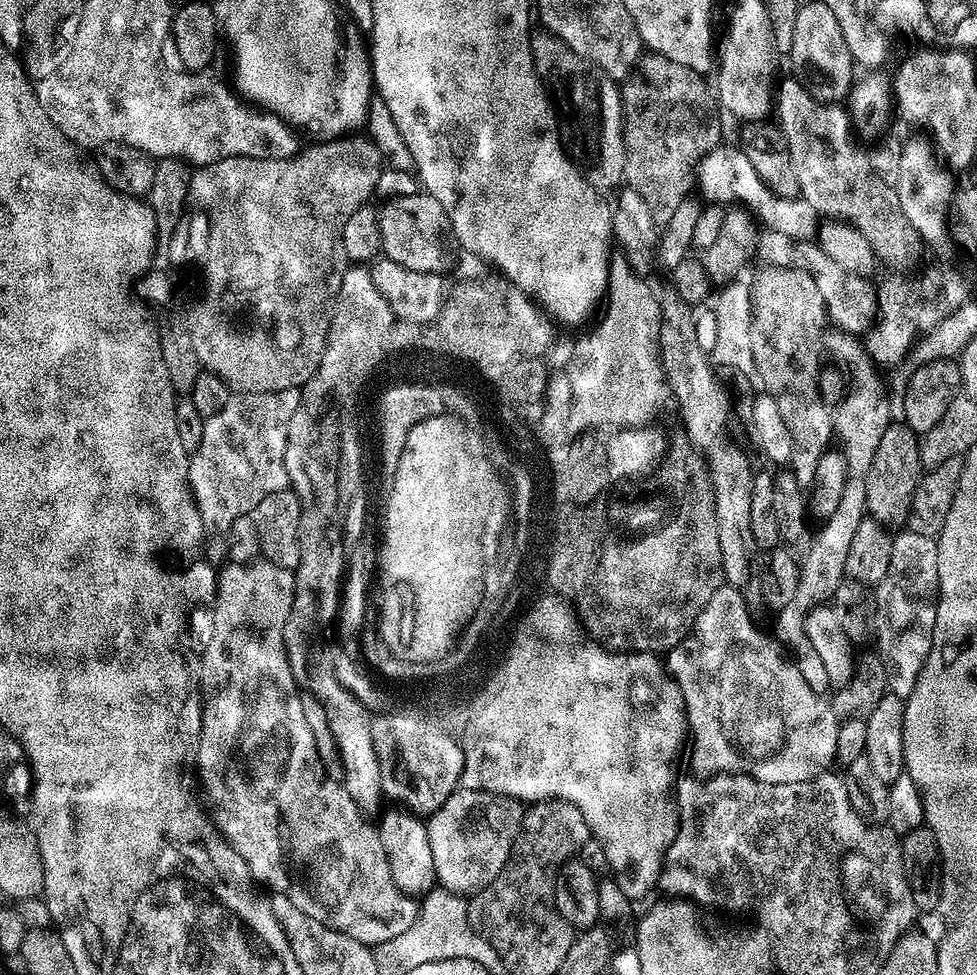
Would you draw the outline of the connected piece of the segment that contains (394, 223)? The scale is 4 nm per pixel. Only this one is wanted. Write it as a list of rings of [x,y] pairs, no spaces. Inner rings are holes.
[[[419,190],[409,196],[398,196],[383,201],[378,211],[380,213],[380,246],[387,259],[398,262],[398,266],[406,266],[406,270],[418,270],[422,274],[438,274],[441,277],[455,266],[458,248],[452,238],[452,227],[446,218],[446,210],[442,210],[438,198]]]

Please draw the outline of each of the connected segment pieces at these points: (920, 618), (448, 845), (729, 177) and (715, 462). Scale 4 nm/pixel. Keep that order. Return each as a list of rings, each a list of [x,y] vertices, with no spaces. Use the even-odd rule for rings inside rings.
[[[900,530],[892,536],[890,567],[886,578],[875,585],[876,631],[874,651],[886,672],[888,692],[907,698],[914,690],[914,682],[932,648],[932,631],[936,617],[936,604],[940,601],[938,582],[938,546],[926,534]]]
[[[458,787],[426,820],[437,885],[451,892],[475,894],[494,882],[510,858],[523,816],[521,801],[482,788]]]
[[[717,145],[700,160],[697,168],[696,182],[700,188],[701,197],[712,204],[732,204],[737,202],[741,207],[752,213],[753,217],[765,228],[782,232],[798,241],[813,241],[819,233],[820,217],[814,206],[805,199],[783,199],[772,191],[758,177],[749,158],[739,147]],[[708,199],[708,200],[706,200]]]
[[[665,286],[661,292],[657,291],[655,293],[656,297],[656,307],[660,309],[660,365],[664,367],[664,378],[667,387],[670,389],[672,387],[672,396],[676,399],[677,404],[680,406],[680,416],[684,419],[684,426],[688,430],[686,432],[687,439],[695,445],[702,446],[704,449],[704,454],[707,456],[708,470],[712,478],[713,494],[714,494],[714,504],[716,506],[716,521],[718,522],[718,546],[722,550],[722,570],[724,571],[724,579],[733,588],[739,588],[741,590],[747,589],[748,583],[753,583],[754,580],[754,560],[752,564],[752,552],[754,553],[753,545],[750,543],[754,538],[754,534],[750,530],[750,494],[752,493],[752,478],[754,475],[754,467],[748,461],[748,456],[739,448],[736,444],[731,444],[728,441],[728,428],[724,423],[728,420],[728,412],[730,416],[730,393],[723,383],[720,384],[716,381],[716,376],[712,371],[714,371],[713,365],[710,363],[709,357],[704,351],[698,346],[698,330],[694,330],[693,321],[693,305],[688,304],[681,298],[676,292],[676,289],[671,286]]]

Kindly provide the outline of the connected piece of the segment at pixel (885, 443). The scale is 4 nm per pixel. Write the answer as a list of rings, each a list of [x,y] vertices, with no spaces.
[[[903,422],[889,424],[886,434],[882,434],[878,442],[878,450],[874,450],[874,462],[870,462],[870,474],[866,478],[867,515],[889,530],[903,529],[907,525],[910,502],[921,475],[917,433]]]

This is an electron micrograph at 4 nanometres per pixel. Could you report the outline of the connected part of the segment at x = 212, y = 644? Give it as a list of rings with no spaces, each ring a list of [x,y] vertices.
[[[263,558],[257,559],[250,564],[234,564],[231,562],[225,563],[225,568],[219,569],[215,580],[215,599],[211,601],[210,609],[212,608],[212,633],[208,636],[208,645],[204,648],[204,653],[198,656],[198,700],[200,696],[200,741],[195,741],[194,744],[194,760],[196,756],[196,768],[200,771],[200,788],[204,791],[203,803],[206,805],[207,815],[210,817],[215,829],[228,841],[228,844],[240,856],[242,862],[246,864],[250,870],[253,881],[257,885],[265,884],[268,888],[273,888],[271,891],[277,896],[285,896],[290,898],[290,902],[294,902],[294,906],[298,906],[298,910],[302,910],[302,914],[310,914],[310,918],[314,918],[314,922],[322,922],[326,926],[330,926],[334,930],[338,930],[342,934],[350,934],[350,938],[354,938],[358,942],[375,946],[382,942],[390,942],[390,938],[398,938],[398,934],[402,934],[402,930],[408,930],[410,926],[416,923],[418,919],[418,904],[413,897],[406,895],[402,890],[398,890],[398,886],[394,886],[394,878],[390,878],[390,862],[386,858],[386,850],[380,841],[379,831],[365,818],[364,814],[354,806],[354,802],[350,798],[350,794],[346,794],[343,783],[340,780],[332,780],[324,772],[322,762],[318,758],[318,750],[314,746],[314,734],[310,734],[310,726],[306,726],[306,714],[302,714],[302,702],[300,701],[301,693],[298,691],[296,679],[292,677],[290,670],[290,662],[286,654],[286,646],[284,645],[284,626],[285,618],[289,614],[291,608],[292,594],[294,591],[294,576],[287,567],[277,566]]]

